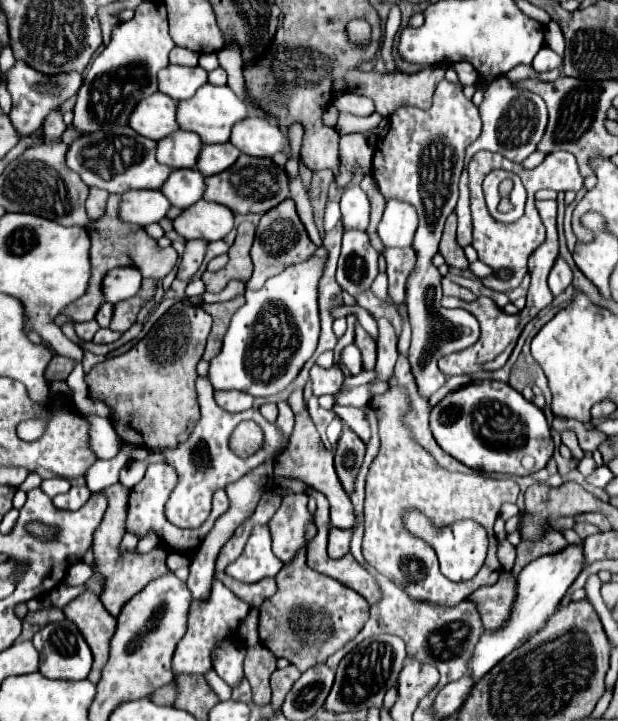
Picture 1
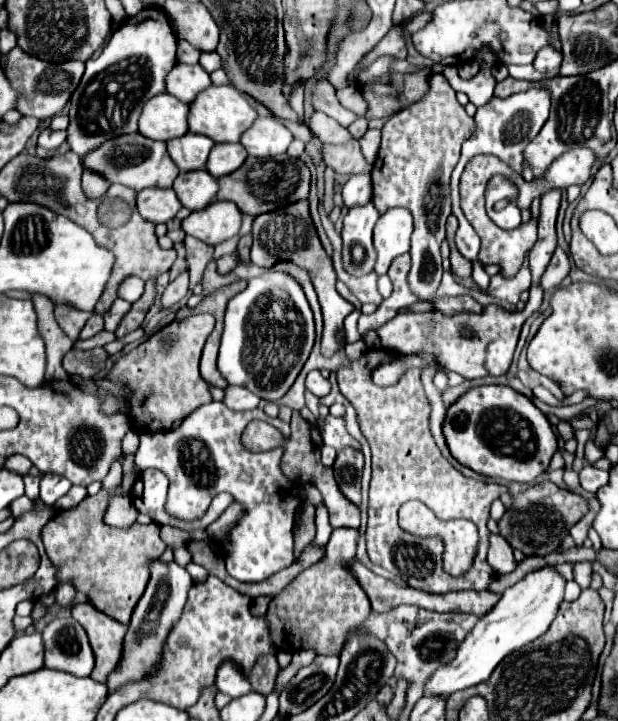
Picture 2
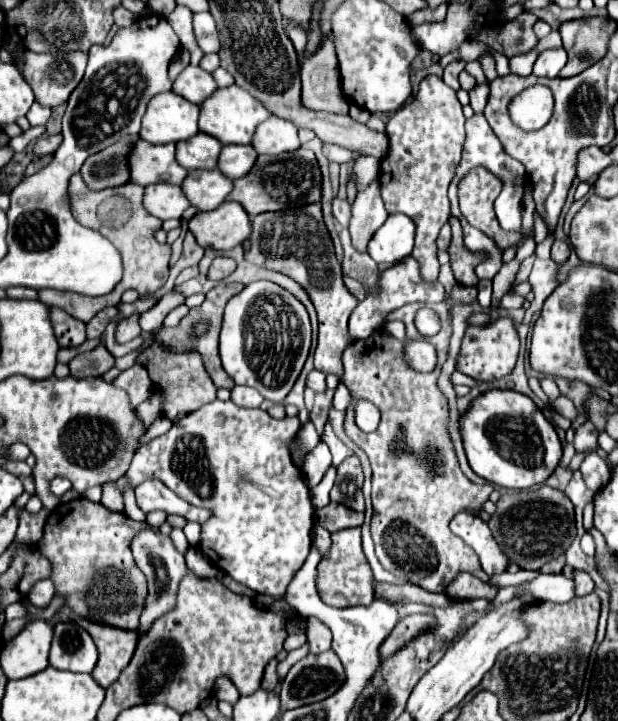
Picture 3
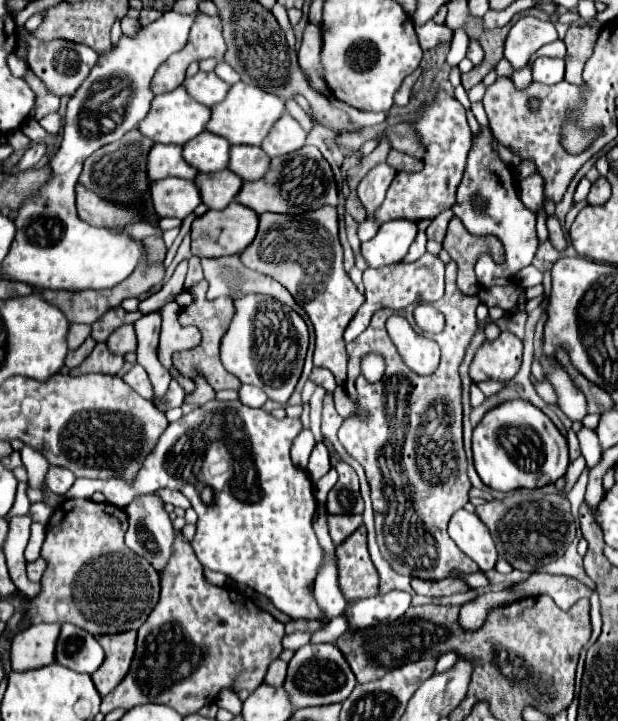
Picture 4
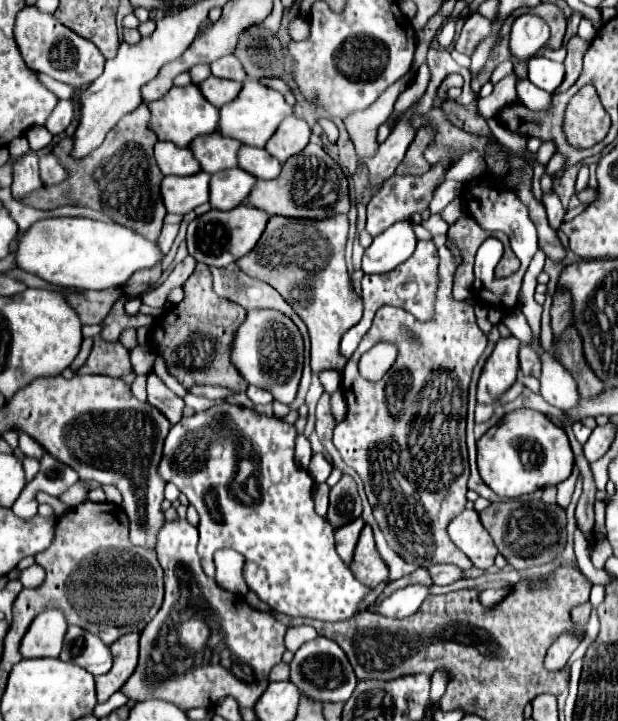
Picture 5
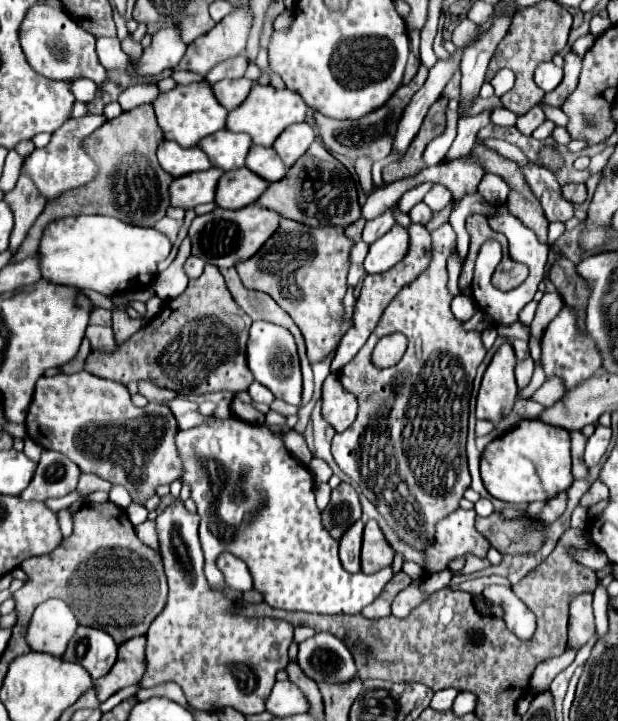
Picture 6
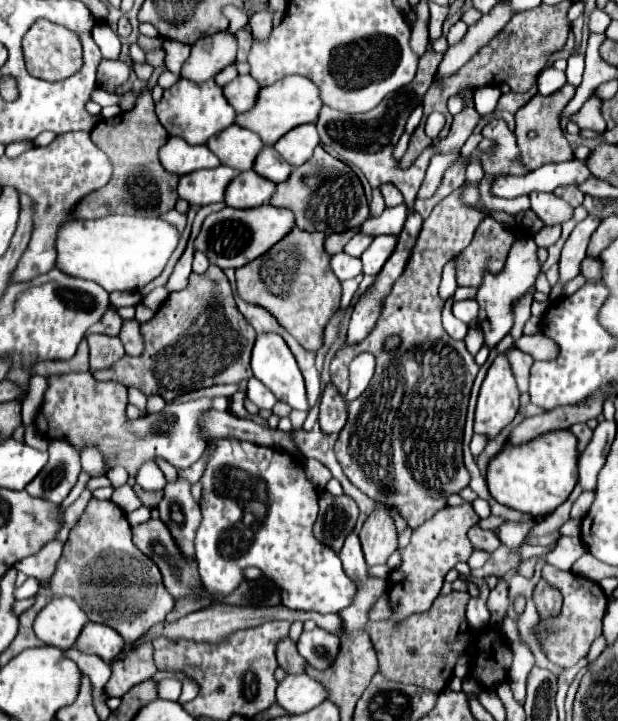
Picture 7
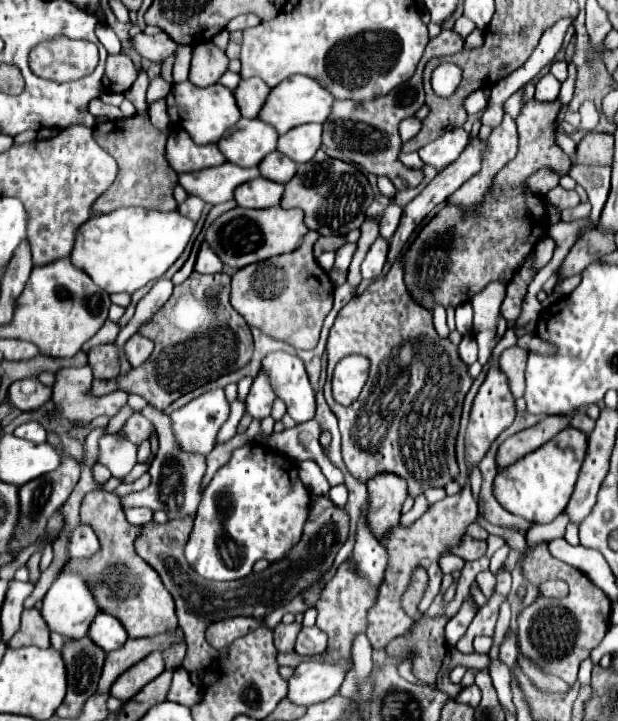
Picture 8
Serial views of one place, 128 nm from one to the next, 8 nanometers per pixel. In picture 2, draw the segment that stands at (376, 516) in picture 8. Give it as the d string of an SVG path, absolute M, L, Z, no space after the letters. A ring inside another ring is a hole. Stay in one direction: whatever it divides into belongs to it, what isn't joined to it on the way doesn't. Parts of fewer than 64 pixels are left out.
M336 528L330 536L324 558L296 576L296 580L292 580L292 584L288 584L276 600L272 600L266 616L272 624L272 638L278 648L290 652L316 648L318 654L338 654L344 636L370 616L370 600L350 570L350 564L356 560L356 544L356 528Z

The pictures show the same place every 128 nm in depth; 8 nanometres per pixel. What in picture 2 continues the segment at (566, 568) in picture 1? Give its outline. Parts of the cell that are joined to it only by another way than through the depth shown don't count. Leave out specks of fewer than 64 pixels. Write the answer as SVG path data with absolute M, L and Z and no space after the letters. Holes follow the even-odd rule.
M542 568L528 574L518 584L510 586L490 612L480 616L476 626L466 634L464 642L458 646L456 656L442 664L424 684L424 696L442 696L448 698L456 690L466 690L490 678L498 662L510 652L530 644L542 636L556 616L556 608L562 602L564 578L552 568Z

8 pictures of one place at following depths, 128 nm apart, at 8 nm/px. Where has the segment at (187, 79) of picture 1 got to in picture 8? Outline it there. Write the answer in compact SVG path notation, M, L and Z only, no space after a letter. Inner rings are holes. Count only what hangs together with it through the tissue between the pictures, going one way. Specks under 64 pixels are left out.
M260 78L242 80L236 88L236 100L240 100L240 112L244 112L244 118L256 118L262 110L262 106L268 100L270 86L264 84Z

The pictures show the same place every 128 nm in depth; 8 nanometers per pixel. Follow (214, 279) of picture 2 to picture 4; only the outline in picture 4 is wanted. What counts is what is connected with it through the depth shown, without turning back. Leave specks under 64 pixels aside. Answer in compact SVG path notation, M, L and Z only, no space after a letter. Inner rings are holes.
M176 302L166 304L158 310L162 316L162 332L160 332L160 346L158 346L158 360L160 364L170 370L172 368L172 354L180 350L190 350L200 342L200 330L196 326L180 326L178 312L180 306Z

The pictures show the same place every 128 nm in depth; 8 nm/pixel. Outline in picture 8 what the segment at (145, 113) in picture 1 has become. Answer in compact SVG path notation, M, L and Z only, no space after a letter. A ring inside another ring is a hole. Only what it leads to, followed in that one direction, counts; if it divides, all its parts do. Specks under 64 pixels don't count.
M192 82L174 84L170 94L166 96L166 104L168 104L168 114L170 114L172 124L178 128L178 122L180 122L180 126L198 144L210 144L210 142L220 140L242 118L234 92L222 84L212 84L206 88L198 88Z

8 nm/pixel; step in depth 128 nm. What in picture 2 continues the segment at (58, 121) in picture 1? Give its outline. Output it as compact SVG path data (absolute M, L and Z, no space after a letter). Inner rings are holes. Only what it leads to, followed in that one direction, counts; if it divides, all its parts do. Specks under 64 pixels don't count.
M44 130L38 138L38 146L40 148L46 148L46 150L56 150L62 142L66 140L66 132L60 130L60 132L52 132L52 130Z

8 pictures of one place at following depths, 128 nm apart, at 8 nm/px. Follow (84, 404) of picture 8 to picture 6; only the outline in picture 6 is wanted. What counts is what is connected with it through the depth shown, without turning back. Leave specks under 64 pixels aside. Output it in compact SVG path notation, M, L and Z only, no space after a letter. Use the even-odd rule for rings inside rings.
M82 370L78 374L58 374L58 376L42 376L36 384L36 392L34 392L34 398L32 398L32 404L28 408L28 416L26 416L26 426L28 426L28 436L40 444L42 448L48 448L48 450L58 450L62 454L66 454L72 462L78 464L78 468L82 472L92 472L92 474L98 474L100 478L104 480L110 480L110 482L116 482L116 484L124 484L132 496L134 502L144 502L146 498L150 498L154 494L154 488L160 486L160 484L170 484L174 480L178 480L184 472L184 466L182 466L182 458L180 458L180 452L176 450L176 434L178 434L178 422L172 414L172 410L166 406L166 404L148 404L146 408L136 408L132 402L130 402L130 394L124 384L118 384L118 382L112 382L112 380L104 380L104 378L98 378L98 376L92 376L90 372Z

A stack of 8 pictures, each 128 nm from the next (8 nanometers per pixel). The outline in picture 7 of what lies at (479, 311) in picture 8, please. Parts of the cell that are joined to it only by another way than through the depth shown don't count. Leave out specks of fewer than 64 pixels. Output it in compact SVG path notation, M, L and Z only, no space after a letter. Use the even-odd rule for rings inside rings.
M524 236L524 240L520 244L516 244L516 248L512 248L512 252L508 254L504 270L498 274L484 276L482 288L476 294L476 302L480 304L478 326L484 332L484 344L488 348L494 348L510 332L510 328L512 328L512 302L528 292L528 288L534 284L538 272L540 272L540 266L536 260L536 244L534 244L532 236Z

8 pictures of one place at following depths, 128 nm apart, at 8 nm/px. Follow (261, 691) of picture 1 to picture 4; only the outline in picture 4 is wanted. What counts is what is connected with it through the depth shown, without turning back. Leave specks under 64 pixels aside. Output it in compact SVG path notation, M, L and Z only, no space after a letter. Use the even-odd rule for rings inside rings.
M276 658L270 668L268 668L268 674L266 674L266 684L272 684L272 686L282 686L284 684L284 678L286 678L286 662Z

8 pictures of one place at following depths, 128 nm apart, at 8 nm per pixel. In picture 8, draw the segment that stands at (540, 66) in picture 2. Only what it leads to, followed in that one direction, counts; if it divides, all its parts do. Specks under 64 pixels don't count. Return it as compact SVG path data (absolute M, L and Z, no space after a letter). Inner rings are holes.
M552 74L542 76L540 82L536 84L536 100L540 100L540 102L556 100L558 92L560 92L560 82Z

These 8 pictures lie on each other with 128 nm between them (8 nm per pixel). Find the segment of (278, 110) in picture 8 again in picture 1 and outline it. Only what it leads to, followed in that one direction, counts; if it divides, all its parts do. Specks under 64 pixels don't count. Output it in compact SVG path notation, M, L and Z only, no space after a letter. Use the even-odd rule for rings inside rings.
M204 84L190 100L180 102L180 128L196 132L204 144L220 144L230 140L232 126L240 120L248 118L248 106L228 88L228 86L212 86Z

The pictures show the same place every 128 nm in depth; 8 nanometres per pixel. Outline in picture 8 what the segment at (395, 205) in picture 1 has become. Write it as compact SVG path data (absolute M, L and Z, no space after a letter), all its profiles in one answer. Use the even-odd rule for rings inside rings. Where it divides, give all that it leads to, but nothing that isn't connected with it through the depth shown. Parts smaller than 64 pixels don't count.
M376 238L376 242L370 246L370 250L362 262L362 276L366 280L378 278L386 264L386 256L388 256L388 242L384 238Z

